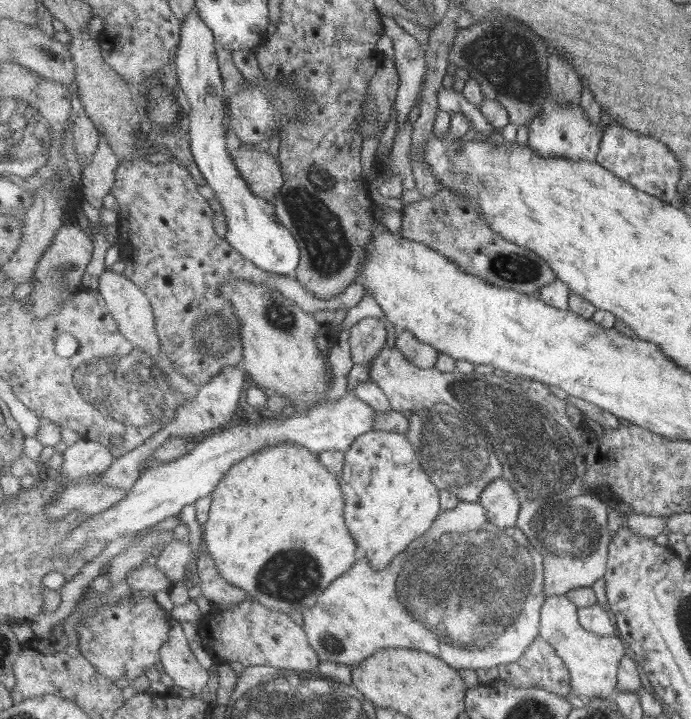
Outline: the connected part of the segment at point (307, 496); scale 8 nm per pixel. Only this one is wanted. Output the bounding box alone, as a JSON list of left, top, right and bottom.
[202,443,360,614]

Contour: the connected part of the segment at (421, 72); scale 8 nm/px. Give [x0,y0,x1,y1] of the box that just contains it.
[382,17,425,126]

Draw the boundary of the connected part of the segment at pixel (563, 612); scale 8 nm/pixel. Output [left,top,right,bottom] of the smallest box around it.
[539,595,629,701]

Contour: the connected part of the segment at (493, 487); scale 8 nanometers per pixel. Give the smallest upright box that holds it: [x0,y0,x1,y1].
[479,477,523,528]

